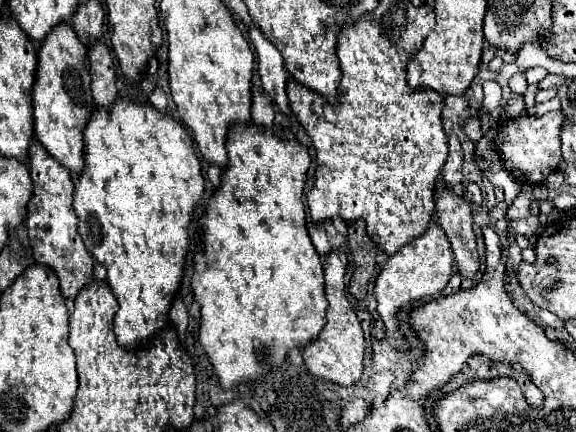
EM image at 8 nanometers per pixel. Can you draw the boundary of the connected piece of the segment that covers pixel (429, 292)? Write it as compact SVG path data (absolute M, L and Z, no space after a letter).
M433 220L429 222L427 230L419 238L413 238L403 248L399 248L395 254L387 256L379 276L375 278L375 298L377 298L377 312L381 314L387 326L387 340L397 350L407 350L407 342L397 328L399 322L395 320L397 308L409 304L411 300L433 298L447 286L451 274L453 274L453 250L449 246L449 240L443 228Z

